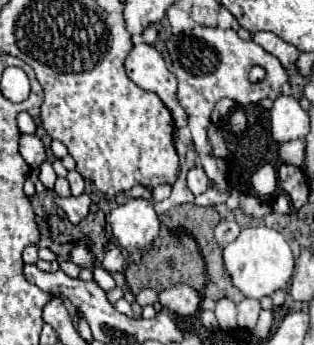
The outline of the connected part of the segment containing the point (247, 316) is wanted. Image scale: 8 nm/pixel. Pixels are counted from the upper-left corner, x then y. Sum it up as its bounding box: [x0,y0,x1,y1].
[237,297,261,329]

